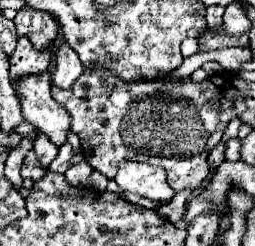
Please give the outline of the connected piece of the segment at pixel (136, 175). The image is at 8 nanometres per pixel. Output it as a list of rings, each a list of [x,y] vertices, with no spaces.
[[[134,161],[120,163],[114,181],[120,185],[122,191],[136,193],[150,201],[166,203],[174,197],[172,187],[166,183],[164,169],[152,167],[148,163],[134,163]]]

